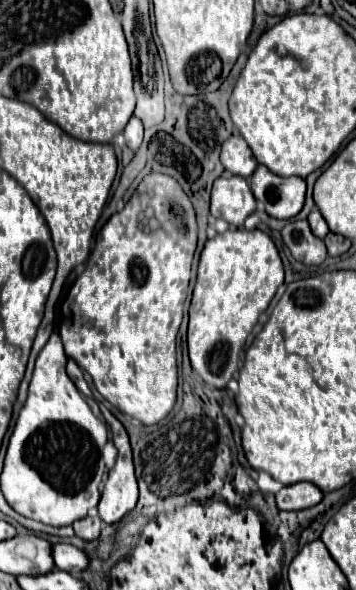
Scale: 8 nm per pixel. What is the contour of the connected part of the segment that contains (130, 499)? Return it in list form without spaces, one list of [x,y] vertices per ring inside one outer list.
[[[103,409],[103,413],[105,413],[107,425],[111,427],[113,443],[115,443],[119,455],[117,455],[113,469],[109,471],[109,479],[105,483],[105,489],[103,489],[103,495],[99,501],[99,517],[105,523],[117,523],[137,505],[139,491],[137,491],[129,437],[127,437],[123,425],[107,409]]]

